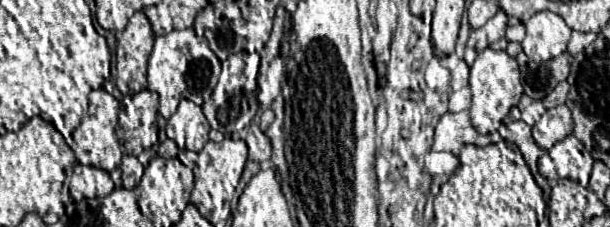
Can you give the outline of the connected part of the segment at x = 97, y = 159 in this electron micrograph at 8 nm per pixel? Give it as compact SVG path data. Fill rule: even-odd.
M92 90L90 92L90 108L88 108L88 118L86 122L80 124L80 128L74 130L72 134L72 150L78 158L80 164L90 164L90 166L98 166L106 172L112 172L120 166L122 162L122 148L118 144L116 138L116 124L118 124L118 110L120 110L120 102L108 94L106 90Z

